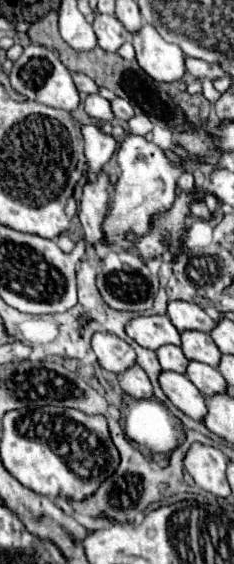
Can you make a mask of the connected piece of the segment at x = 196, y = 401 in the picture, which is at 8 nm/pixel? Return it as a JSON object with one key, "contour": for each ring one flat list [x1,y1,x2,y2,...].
{"contour":[[160,371,158,375,158,383,164,391,164,395,188,417,202,421,202,417,206,415,206,399,202,397,202,393,194,387,194,383,176,371]]}

